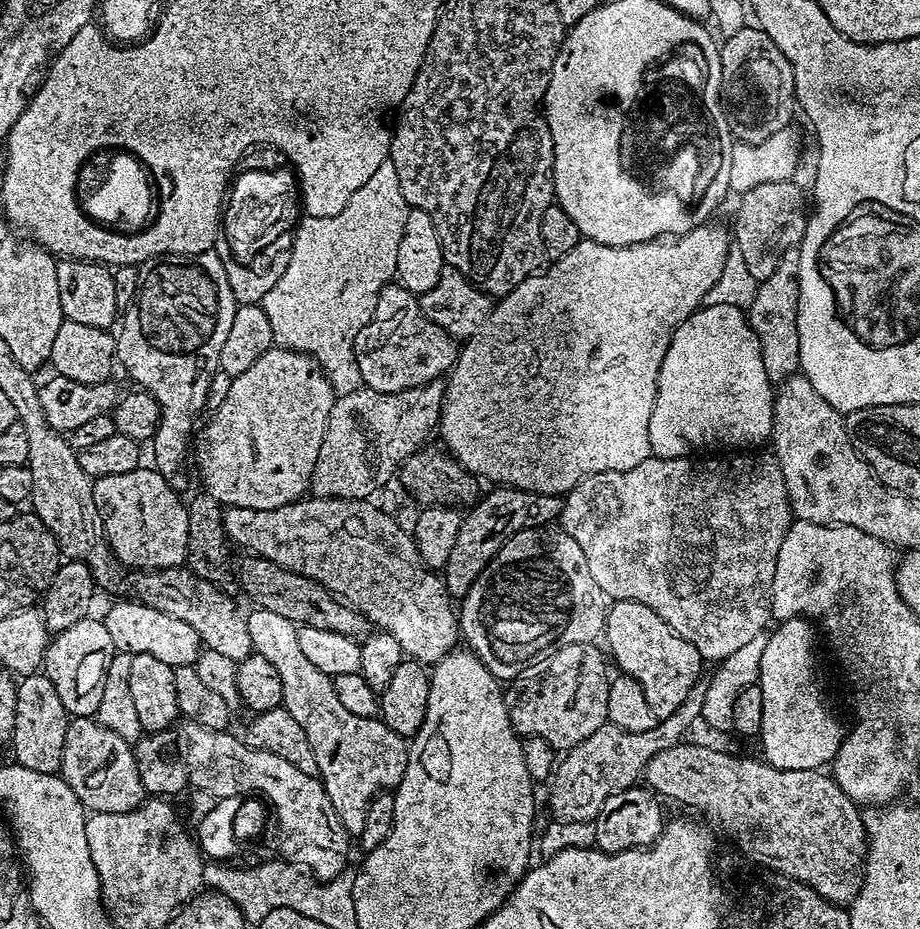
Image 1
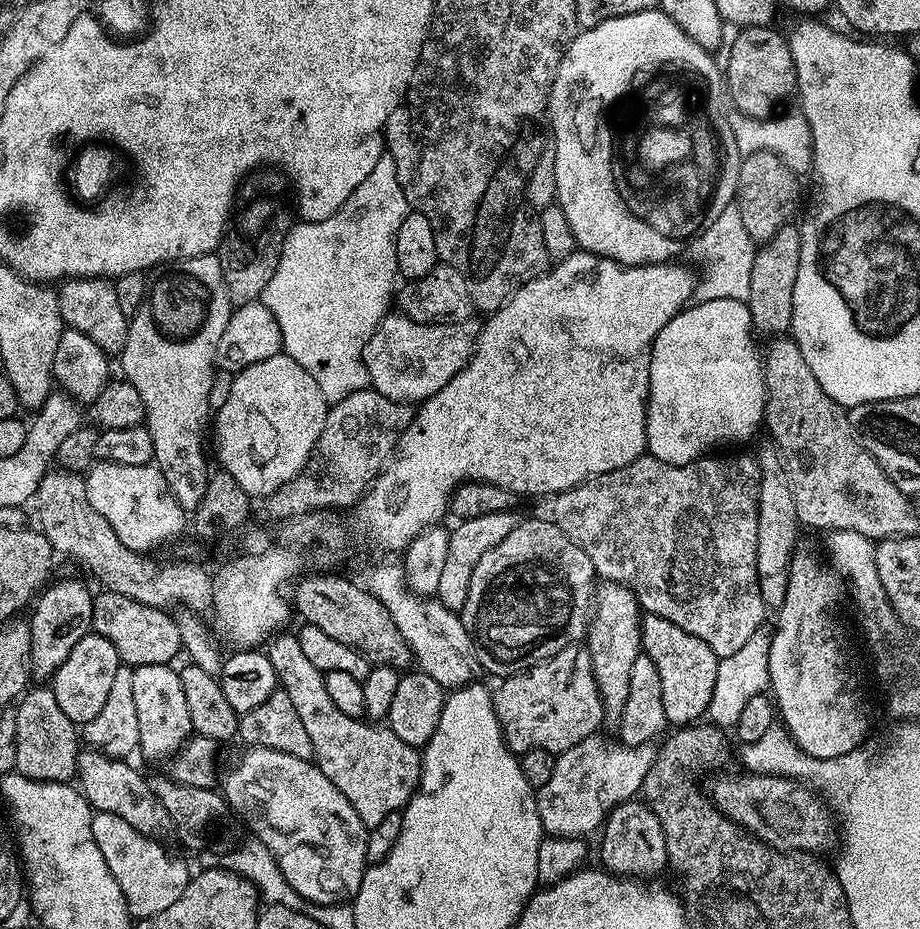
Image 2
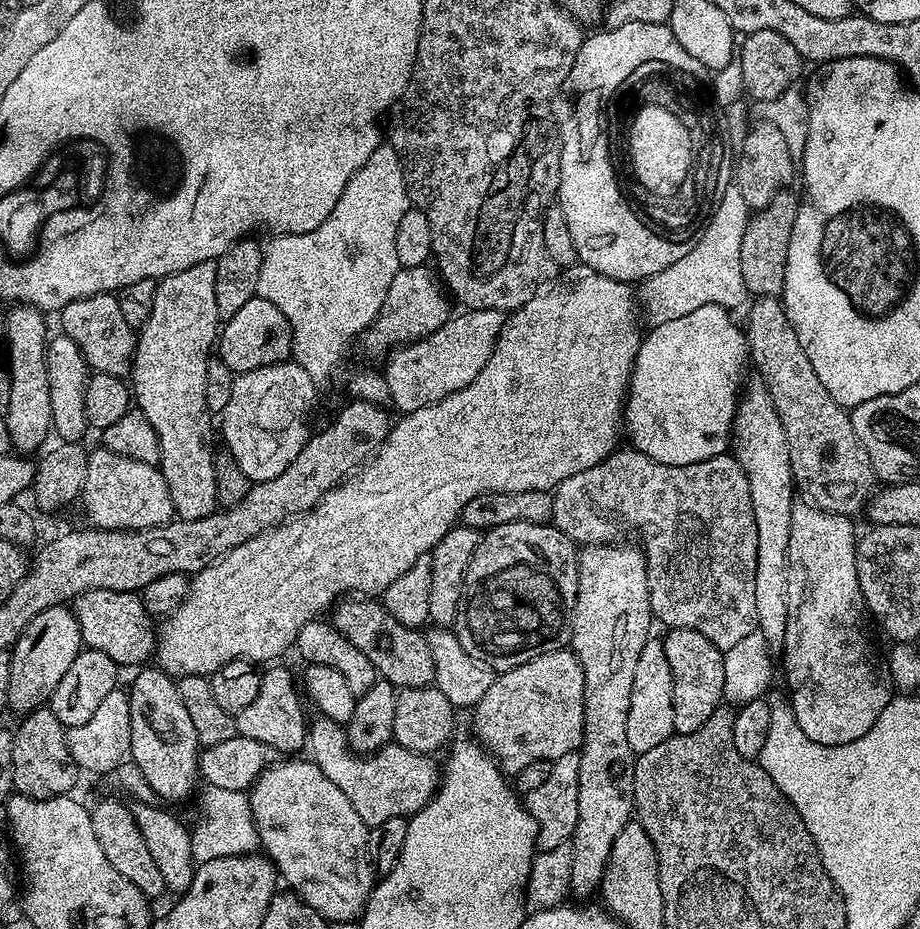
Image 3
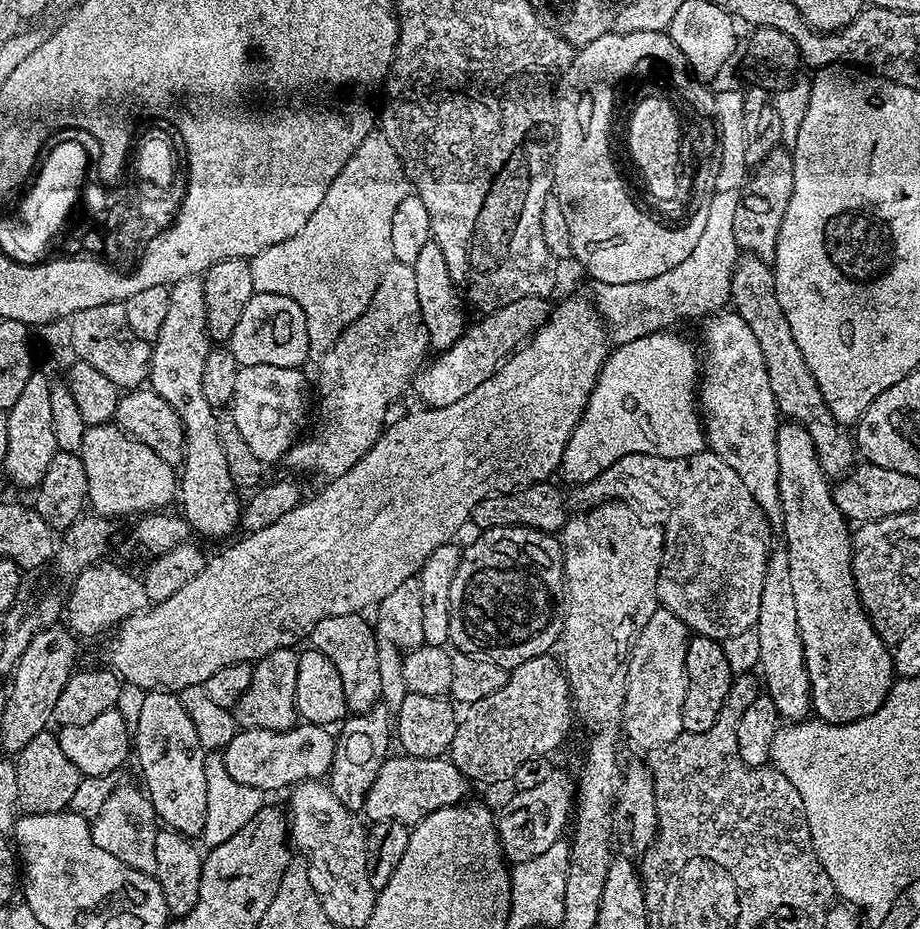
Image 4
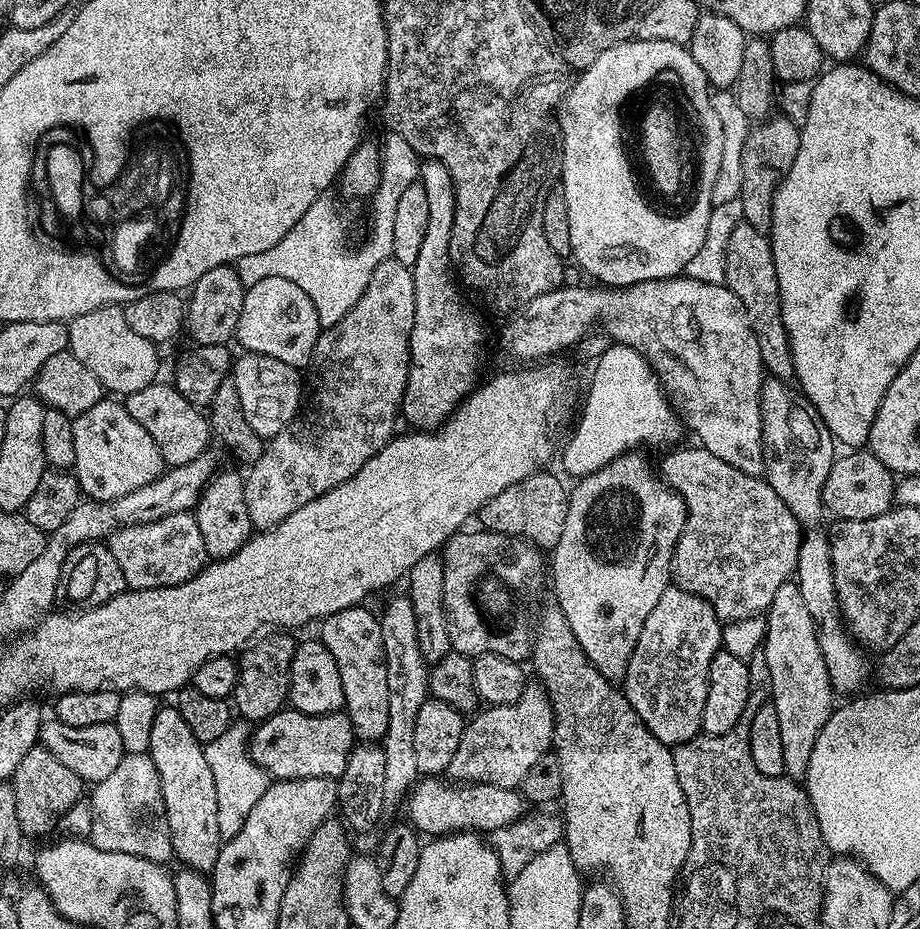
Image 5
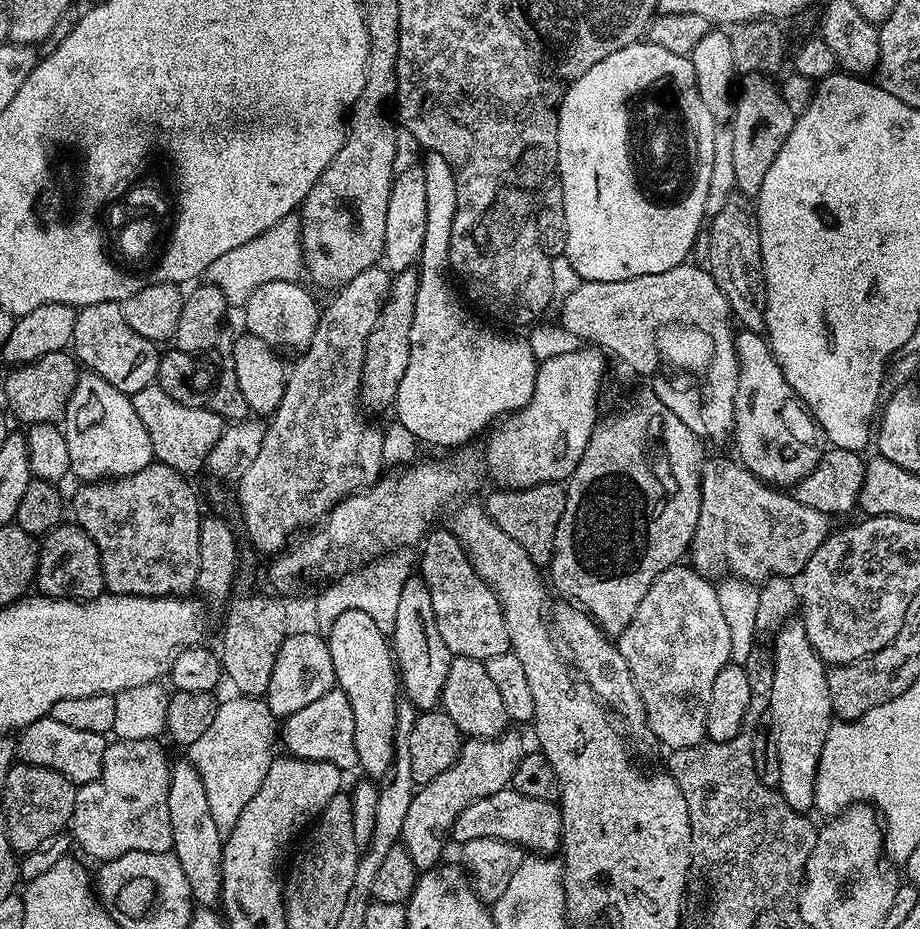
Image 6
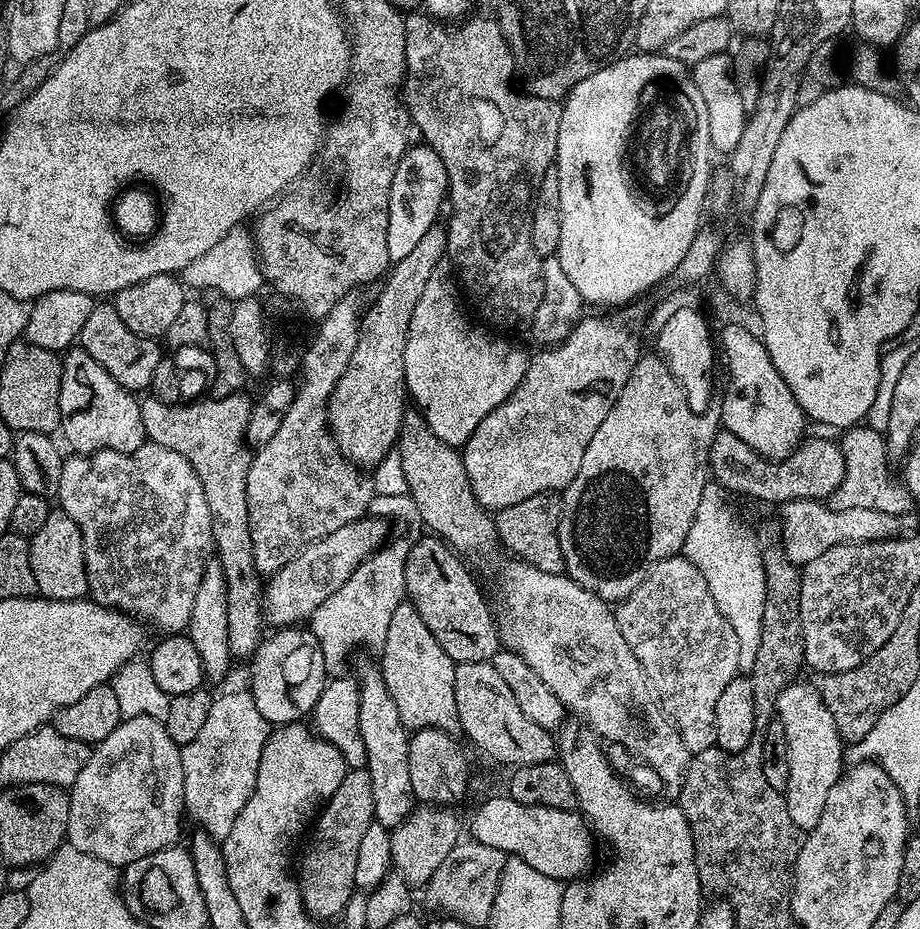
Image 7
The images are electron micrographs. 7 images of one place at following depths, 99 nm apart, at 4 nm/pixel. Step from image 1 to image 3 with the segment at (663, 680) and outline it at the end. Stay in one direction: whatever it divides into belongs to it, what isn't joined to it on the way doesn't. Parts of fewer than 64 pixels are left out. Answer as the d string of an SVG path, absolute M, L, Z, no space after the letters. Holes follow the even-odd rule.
M668 628L662 639L674 682L674 726L676 732L697 732L724 700L724 652L706 634L689 628Z

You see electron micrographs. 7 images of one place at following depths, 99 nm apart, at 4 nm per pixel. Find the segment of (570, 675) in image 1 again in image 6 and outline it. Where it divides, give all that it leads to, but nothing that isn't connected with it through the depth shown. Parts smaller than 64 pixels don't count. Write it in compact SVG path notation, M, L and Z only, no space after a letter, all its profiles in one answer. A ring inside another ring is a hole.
M505 730L499 736L487 738L468 738L460 745L460 755L449 768L442 770L438 778L429 784L419 785L412 793L410 810L402 822L402 834L399 843L410 854L410 862L418 870L427 870L441 863L444 852L444 839L449 839L452 823L478 798L498 794L512 783L512 775L518 766L526 747L520 736L513 730Z

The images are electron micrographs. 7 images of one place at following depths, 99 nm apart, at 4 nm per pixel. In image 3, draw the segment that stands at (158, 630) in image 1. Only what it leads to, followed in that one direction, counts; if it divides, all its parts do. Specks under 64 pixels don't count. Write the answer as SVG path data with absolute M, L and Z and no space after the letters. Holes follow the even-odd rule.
M95 588L76 597L74 611L84 648L106 654L118 666L144 666L153 659L158 632L153 625L152 628L148 625L150 613L144 609L144 601L137 593Z

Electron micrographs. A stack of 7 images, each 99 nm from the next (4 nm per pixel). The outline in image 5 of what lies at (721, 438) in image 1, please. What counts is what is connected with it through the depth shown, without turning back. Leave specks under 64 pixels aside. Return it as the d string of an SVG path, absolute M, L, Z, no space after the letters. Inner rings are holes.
M613 343L594 361L592 369L592 381L588 384L588 397L584 400L580 421L572 437L565 444L563 441L558 452L559 471L565 477L589 476L633 450L668 450L681 443L680 435L685 435L685 425L672 407L672 401L664 395L660 379L649 366L647 358L630 346Z

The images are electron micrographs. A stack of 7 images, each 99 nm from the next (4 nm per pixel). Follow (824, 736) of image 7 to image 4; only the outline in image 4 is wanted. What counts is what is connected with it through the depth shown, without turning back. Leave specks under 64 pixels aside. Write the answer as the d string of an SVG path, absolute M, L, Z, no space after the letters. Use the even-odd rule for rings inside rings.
M772 570L765 576L754 630L758 634L760 647L758 668L759 671L764 671L762 684L766 689L766 694L772 699L778 714L785 721L803 721L809 715L812 699L810 698L810 682L804 665L804 651L798 634L794 594L790 590L787 575L780 573L779 576L775 570Z

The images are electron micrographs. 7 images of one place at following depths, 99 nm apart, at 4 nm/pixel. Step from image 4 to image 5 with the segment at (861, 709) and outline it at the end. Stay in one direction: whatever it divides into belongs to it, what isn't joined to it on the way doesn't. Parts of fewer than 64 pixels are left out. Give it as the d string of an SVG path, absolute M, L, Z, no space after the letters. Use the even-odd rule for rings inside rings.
M768 378L760 390L760 418L764 443L763 479L782 498L797 524L807 526L820 520L824 487L834 459L834 441L821 425L813 407L799 391L788 389L783 380ZM823 531L812 532L809 536L807 533L801 539L794 582L798 586L802 602L806 604L806 610L812 615L815 627L818 629L816 638L833 693L841 692L844 698L859 693L856 691L868 680L867 658L869 659L869 657L866 655L865 649L857 646L852 637L848 635L841 617L838 615L834 576L830 562L830 546L827 535Z

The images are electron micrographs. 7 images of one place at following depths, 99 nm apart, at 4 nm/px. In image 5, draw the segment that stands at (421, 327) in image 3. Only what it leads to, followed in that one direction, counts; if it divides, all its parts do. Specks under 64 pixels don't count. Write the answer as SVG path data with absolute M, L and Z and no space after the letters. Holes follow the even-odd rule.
M386 259L380 263L378 266L378 270L374 270L374 274L370 274L370 282L366 286L366 290L362 294L360 298L358 298L358 302L356 305L346 313L345 316L342 317L338 323L333 324L331 328L325 328L321 331L320 337L316 339L316 345L314 346L314 354L312 355L312 363L310 367L307 369L306 372L306 384L312 387L312 393L307 393L306 396L306 407L297 415L296 419L291 420L289 424L280 431L280 433L274 437L271 437L265 443L264 449L262 450L262 454L259 458L254 461L251 461L250 467L252 468L246 475L243 477L244 481L244 497L246 498L246 514L250 514L250 522L252 523L253 529L256 530L263 530L266 528L272 528L278 522L282 522L286 518L290 518L290 514L294 514L294 510L298 510L302 506L306 506L306 502L310 502L311 500L317 500L322 494L326 494L330 490L334 490L334 486L338 486L342 482L346 482L350 479L351 476L354 474L358 474L358 470L362 470L362 466L366 466L366 462L370 462L370 458L374 458L374 454L378 454L378 450L382 450L385 446L388 445L388 441L393 439L394 433L397 431L396 428L396 416L398 420L398 413L401 411L402 408L402 401L404 399L404 391L406 390L406 382L408 381L408 363L410 362L410 346L408 345L408 335L412 333L412 327L414 326L414 278L412 277L412 270L411 267L407 264L403 264L402 262L398 262L394 259Z

